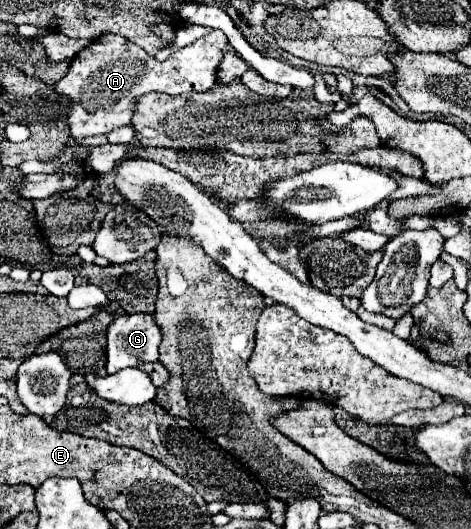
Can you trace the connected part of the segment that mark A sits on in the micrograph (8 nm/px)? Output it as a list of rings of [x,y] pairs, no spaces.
[[[210,30],[206,36],[194,40],[192,44],[174,50],[168,60],[158,62],[154,56],[146,54],[140,46],[118,34],[102,34],[80,54],[74,56],[68,74],[56,82],[56,92],[68,94],[72,106],[82,106],[84,118],[80,126],[80,138],[108,134],[118,126],[130,124],[136,102],[148,92],[184,94],[184,92],[204,92],[210,90],[218,80],[218,66],[224,58],[224,48],[228,40],[224,32]]]

